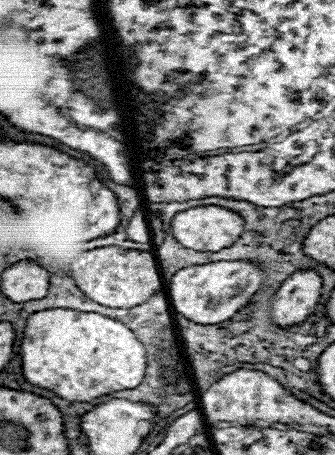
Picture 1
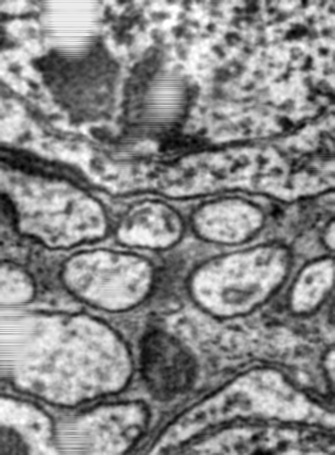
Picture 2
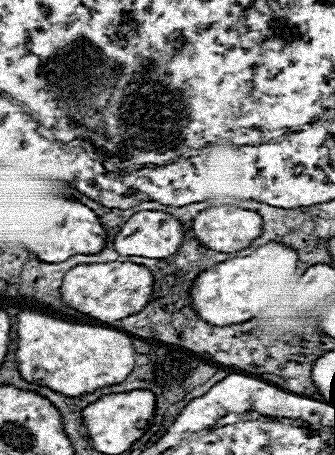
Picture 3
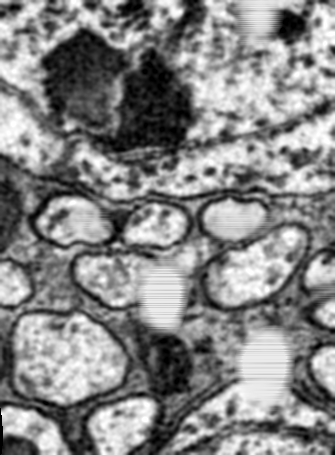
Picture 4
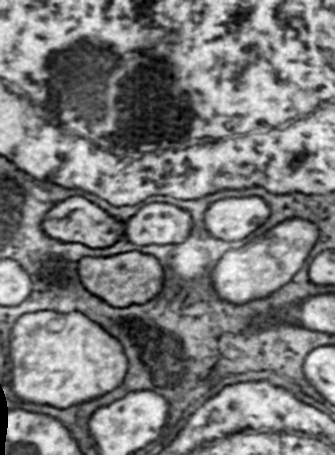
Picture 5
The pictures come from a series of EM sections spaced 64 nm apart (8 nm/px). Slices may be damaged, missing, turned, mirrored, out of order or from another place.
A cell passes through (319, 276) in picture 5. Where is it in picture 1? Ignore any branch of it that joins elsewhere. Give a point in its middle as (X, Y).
(298, 297)

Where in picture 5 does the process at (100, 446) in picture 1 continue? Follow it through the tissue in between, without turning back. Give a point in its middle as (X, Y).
(125, 427)

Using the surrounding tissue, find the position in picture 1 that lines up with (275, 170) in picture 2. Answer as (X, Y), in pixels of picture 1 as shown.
(262, 174)

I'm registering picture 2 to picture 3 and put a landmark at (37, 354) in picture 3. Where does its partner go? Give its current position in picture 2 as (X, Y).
(31, 370)

